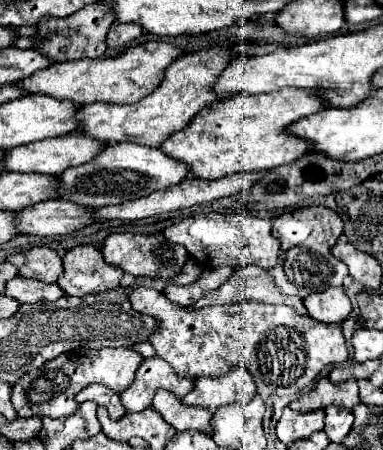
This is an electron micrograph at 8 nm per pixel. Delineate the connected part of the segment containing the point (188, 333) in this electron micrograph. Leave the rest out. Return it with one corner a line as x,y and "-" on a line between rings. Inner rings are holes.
135,288
129,294
129,300
133,308
141,314
153,316
159,326
153,330
149,342
153,344
157,356
161,356
165,362
171,364
179,376
221,376
223,372
243,366
247,372
251,372
257,394
277,394
277,396
289,396
297,394
301,388
309,386
317,378
317,374
327,364
341,364
347,360
349,350
341,332
339,324
321,324
315,322
309,316
297,314
291,306
273,306
253,300
243,300
229,306
207,306
201,310
187,310
183,306
173,304
167,300
161,292
153,288

